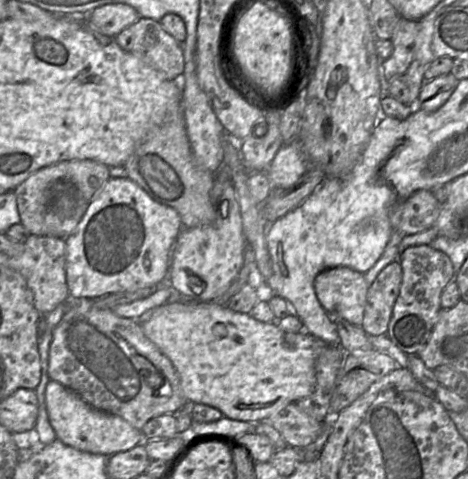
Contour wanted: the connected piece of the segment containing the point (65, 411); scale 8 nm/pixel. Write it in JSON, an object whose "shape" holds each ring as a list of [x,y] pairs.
{"shape":[[[50,379],[45,389],[45,403],[56,437],[78,450],[111,456],[126,451],[144,440],[141,430],[118,415],[92,407],[76,392]]]}

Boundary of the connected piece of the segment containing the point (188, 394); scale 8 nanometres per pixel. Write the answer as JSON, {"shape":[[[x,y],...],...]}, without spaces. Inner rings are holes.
{"shape":[[[167,301],[166,303],[156,307],[153,309],[150,313],[148,313],[145,317],[140,319],[143,331],[145,335],[157,345],[157,347],[171,360],[172,364],[174,365],[175,369],[177,370],[177,373],[180,378],[181,382],[181,388],[184,393],[185,398],[187,399],[188,402],[192,403],[199,403],[199,404],[205,404],[211,407],[214,407],[218,410],[220,410],[223,414],[223,416],[234,419],[234,420],[240,420],[240,421],[245,421],[245,422],[262,422],[267,420],[269,417],[275,415],[278,413],[280,410],[285,408],[288,404],[290,403],[297,403],[299,400],[309,396],[315,387],[316,384],[316,375],[315,375],[315,361],[316,358],[318,357],[319,353],[325,349],[327,346],[339,346],[339,345],[328,345],[326,342],[323,340],[309,334],[305,329],[300,332],[289,332],[281,329],[277,322],[271,322],[271,323],[263,323],[261,321],[258,321],[254,318],[252,318],[249,314],[246,313],[239,313],[231,310],[230,308],[227,307],[227,305],[223,305],[220,303],[215,303],[215,302],[203,302],[203,301]]]}

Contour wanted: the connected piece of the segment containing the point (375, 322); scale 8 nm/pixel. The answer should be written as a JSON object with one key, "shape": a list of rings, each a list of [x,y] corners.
{"shape":[[[396,260],[383,268],[370,285],[361,326],[368,335],[387,334],[401,283],[402,267]]]}

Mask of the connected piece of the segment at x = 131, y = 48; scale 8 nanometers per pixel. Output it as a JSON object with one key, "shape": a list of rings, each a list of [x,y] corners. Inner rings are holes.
{"shape":[[[139,17],[135,23],[122,30],[115,40],[123,50],[136,55],[169,80],[175,80],[177,76],[184,73],[182,46],[163,28],[159,21]]]}

